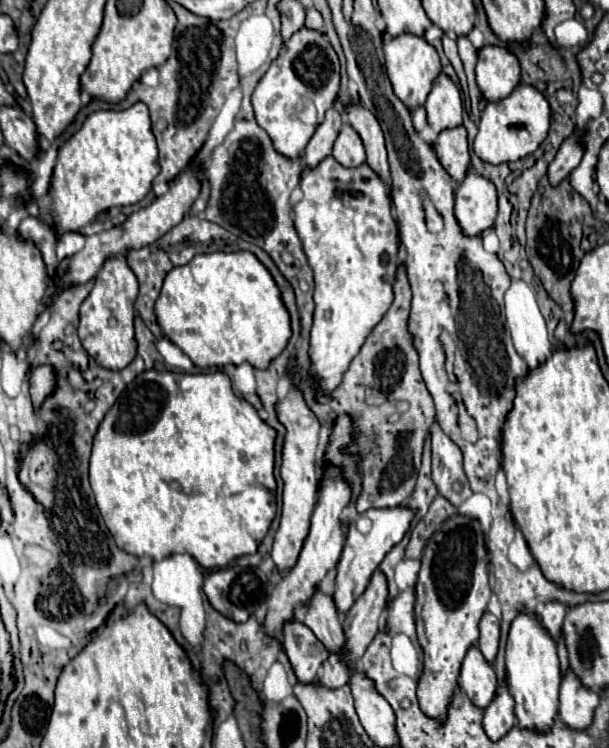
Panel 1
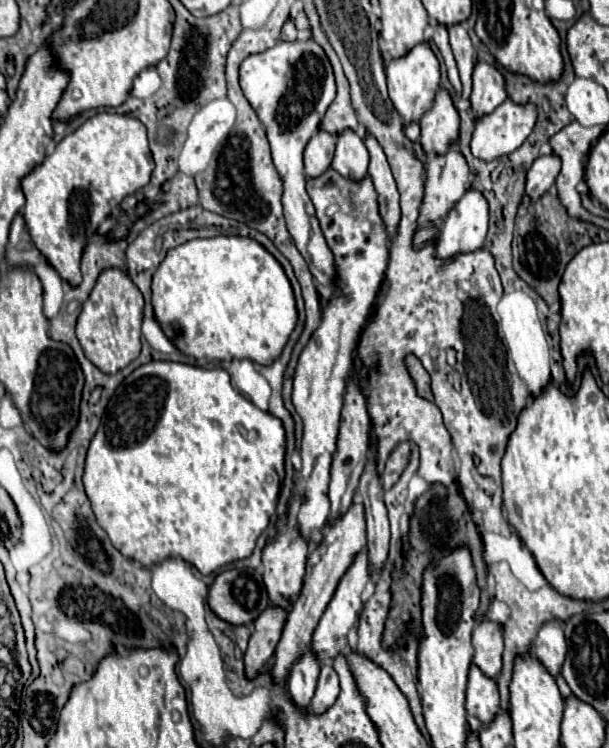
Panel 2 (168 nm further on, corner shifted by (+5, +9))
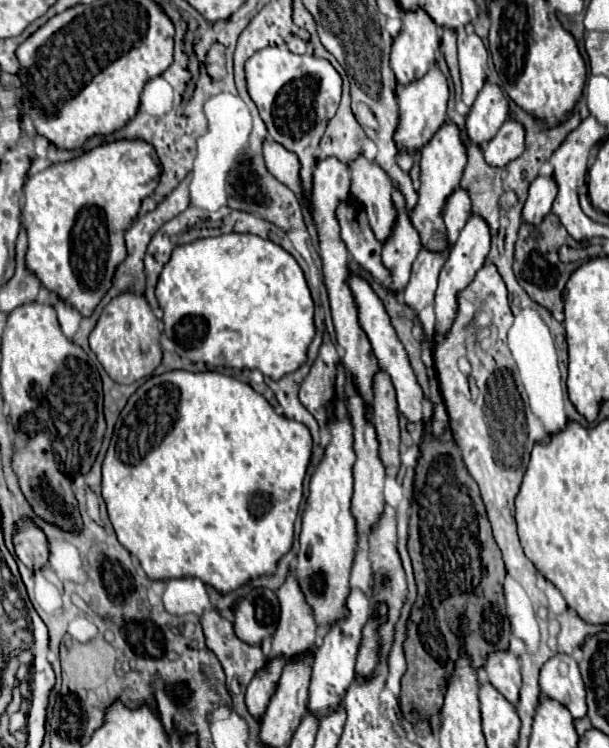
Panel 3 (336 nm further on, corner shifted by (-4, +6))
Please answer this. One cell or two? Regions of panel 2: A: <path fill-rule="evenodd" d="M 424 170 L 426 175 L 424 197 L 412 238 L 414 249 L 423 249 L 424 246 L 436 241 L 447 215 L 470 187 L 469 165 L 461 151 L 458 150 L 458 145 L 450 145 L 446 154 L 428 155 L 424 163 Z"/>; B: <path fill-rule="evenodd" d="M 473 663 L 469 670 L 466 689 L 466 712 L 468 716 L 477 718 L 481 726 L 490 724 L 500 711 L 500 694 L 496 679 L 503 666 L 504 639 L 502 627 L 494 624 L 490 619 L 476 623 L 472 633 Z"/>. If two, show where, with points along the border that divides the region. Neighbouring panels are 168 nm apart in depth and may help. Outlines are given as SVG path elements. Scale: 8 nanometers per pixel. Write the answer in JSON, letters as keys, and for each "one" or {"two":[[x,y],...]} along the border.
{"A":"one","B":{"two":[[472,665],[476,665],[487,676],[495,680]]}}

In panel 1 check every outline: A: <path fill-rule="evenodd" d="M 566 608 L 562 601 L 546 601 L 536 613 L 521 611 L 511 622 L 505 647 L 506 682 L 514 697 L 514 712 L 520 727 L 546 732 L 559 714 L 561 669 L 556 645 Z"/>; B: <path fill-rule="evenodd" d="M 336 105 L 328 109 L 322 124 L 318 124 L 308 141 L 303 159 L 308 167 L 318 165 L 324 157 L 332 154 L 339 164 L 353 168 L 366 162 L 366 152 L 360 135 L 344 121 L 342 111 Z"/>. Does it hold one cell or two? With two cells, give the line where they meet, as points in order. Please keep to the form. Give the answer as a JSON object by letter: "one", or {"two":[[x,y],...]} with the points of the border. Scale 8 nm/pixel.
{"A":{"two":[[536,613],[541,624],[556,640]]},"B":{"two":[[344,121],[332,145],[331,153]]}}

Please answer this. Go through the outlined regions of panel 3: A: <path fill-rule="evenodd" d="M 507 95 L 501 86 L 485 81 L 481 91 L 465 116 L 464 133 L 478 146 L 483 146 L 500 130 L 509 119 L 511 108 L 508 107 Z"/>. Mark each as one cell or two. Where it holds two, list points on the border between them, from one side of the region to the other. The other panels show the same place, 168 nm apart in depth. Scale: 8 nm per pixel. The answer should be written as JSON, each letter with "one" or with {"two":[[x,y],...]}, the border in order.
{"A":"one"}

